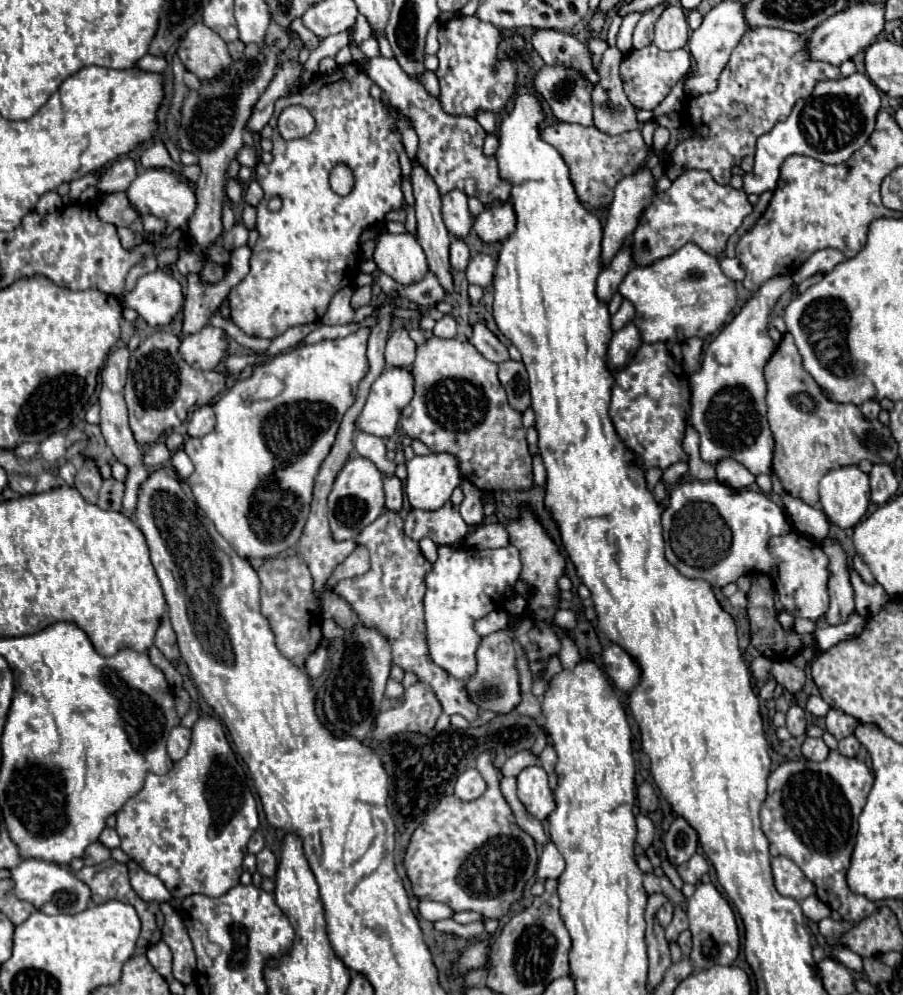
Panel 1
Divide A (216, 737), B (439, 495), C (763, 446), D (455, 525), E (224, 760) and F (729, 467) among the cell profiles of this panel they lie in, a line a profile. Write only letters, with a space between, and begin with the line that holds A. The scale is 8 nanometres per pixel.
A E
B
C
D
F

